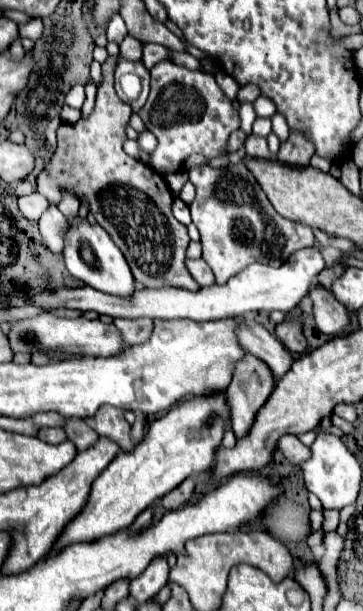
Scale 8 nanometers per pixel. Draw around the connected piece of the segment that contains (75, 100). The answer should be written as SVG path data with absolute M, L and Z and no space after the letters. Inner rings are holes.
M80 84L74 86L66 96L66 104L72 106L72 108L82 108L82 104L84 104L84 86L80 86Z

